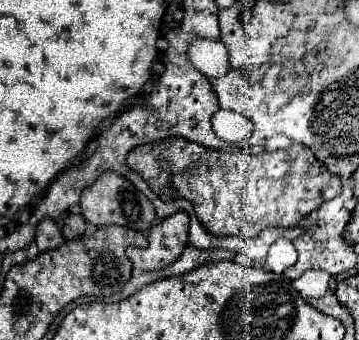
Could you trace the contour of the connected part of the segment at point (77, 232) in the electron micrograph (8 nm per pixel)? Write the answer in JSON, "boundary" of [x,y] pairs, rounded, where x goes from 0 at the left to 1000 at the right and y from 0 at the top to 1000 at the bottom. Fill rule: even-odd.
{"boundary":[[[184,629],[173,647],[173,688],[184,706],[212,706],[234,694],[240,647],[223,629]]]}

